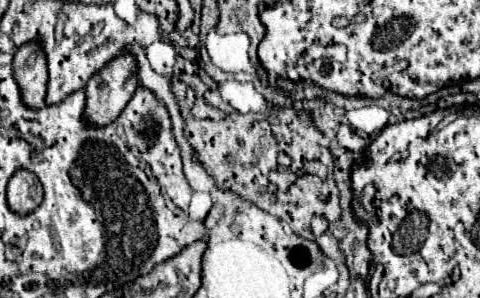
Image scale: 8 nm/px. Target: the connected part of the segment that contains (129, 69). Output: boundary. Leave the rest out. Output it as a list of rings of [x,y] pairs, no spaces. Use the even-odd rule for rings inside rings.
[[[119,56],[111,60],[101,72],[97,72],[85,86],[85,110],[83,120],[91,124],[91,128],[103,128],[117,120],[127,102],[133,98],[137,88],[137,66],[133,56]]]

